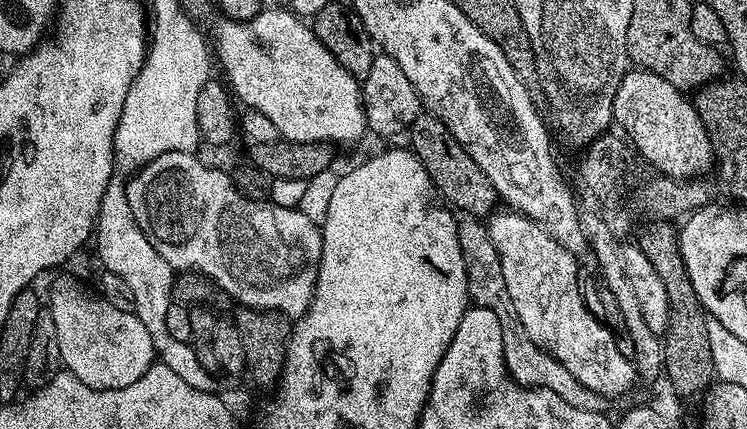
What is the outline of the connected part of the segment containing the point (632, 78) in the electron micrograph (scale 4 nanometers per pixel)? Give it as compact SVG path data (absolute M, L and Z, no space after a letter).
M629 70L620 80L618 90L614 94L612 103L612 119L626 135L632 139L634 147L640 151L640 156L649 164L656 168L657 173L665 176L671 176L674 180L683 181L685 178L696 178L700 176L707 168L711 169L714 164L712 154L712 143L708 137L706 126L702 118L696 113L696 105L691 99L688 100L683 91L675 88L666 78L662 78L653 72L643 70Z

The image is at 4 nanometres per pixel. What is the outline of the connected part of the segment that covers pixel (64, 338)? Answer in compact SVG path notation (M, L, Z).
M60 276L46 296L46 309L54 318L61 362L86 386L118 390L138 382L157 359L150 333L133 311L118 310L102 298L91 296L76 276Z

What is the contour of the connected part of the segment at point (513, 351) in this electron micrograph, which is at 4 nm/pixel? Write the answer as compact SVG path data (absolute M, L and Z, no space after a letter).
M464 218L457 223L456 229L458 230L458 246L462 246L462 258L468 275L468 295L471 303L478 308L494 310L494 314L498 314L498 322L502 322L504 365L508 367L508 375L523 388L550 390L554 394L558 394L558 398L562 398L562 402L570 402L570 406L578 406L578 410L607 413L608 404L610 404L609 397L597 396L596 392L586 390L586 386L582 386L582 382L578 382L574 378L574 374L570 374L570 370L566 370L566 366L562 366L562 362L558 362L546 350L542 350L537 344L530 342L530 338L518 318L518 310L514 310L514 302L510 302L510 293L506 291L506 278L502 278L502 262L498 258L498 252L494 250L494 242L490 242L487 227L479 219Z

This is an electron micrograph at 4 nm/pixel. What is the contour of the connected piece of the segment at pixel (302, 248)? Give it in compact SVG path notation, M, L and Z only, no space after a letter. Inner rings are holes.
M191 152L164 153L160 157L154 158L129 179L132 181L126 184L128 204L134 221L141 228L142 234L146 236L154 250L177 273L201 272L206 279L212 281L216 287L222 289L228 295L229 301L235 302L237 300L235 302L237 305L254 308L257 312L279 312L288 318L303 316L304 311L310 306L312 295L316 289L318 266L322 258L322 238L324 237L321 225L316 224L310 218L306 218L306 214L302 214L299 207L287 209L272 203L270 199L251 200L242 194L238 194L231 175L227 171L223 172L220 168L207 168L198 157L199 155Z

